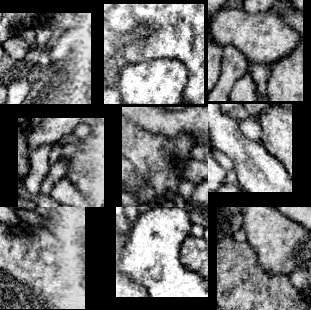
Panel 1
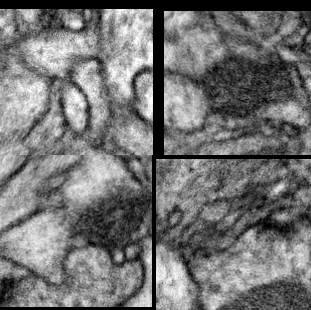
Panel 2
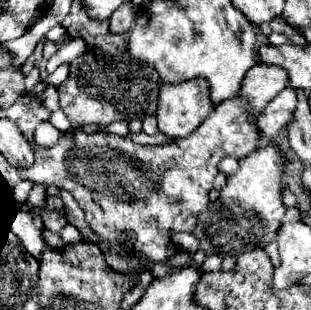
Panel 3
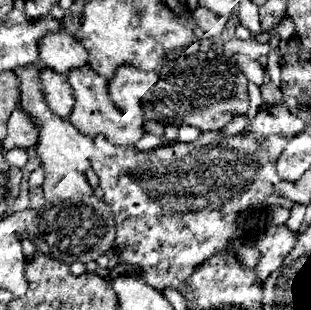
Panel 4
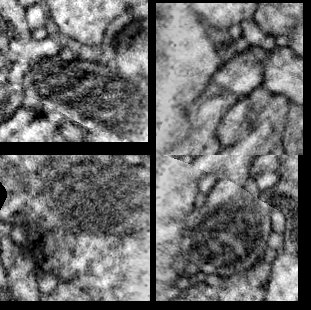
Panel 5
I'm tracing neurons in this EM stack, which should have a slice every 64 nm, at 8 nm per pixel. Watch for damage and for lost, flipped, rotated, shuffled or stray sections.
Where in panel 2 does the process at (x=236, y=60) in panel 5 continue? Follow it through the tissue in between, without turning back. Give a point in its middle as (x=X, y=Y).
(x=86, y=75)

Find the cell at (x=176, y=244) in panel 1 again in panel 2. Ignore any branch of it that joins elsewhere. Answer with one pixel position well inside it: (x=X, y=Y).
(x=167, y=289)

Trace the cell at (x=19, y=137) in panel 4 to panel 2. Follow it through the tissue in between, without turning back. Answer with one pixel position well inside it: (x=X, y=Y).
(x=52, y=126)

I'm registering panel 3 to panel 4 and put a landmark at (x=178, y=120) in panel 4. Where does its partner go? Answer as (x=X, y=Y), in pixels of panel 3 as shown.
(x=133, y=116)

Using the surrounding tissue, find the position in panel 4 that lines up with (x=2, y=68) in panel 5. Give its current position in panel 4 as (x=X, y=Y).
(x=272, y=74)

